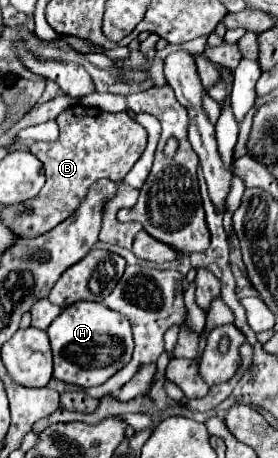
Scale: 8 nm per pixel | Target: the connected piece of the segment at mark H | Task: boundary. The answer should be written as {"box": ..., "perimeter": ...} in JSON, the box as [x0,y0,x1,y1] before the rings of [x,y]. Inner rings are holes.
{"box":[46,301,134,387],"perimeter":[[[78,301],[62,309],[60,317],[48,327],[46,333],[54,353],[54,377],[80,387],[92,387],[108,381],[130,361],[134,349],[128,319],[94,301]]]}

